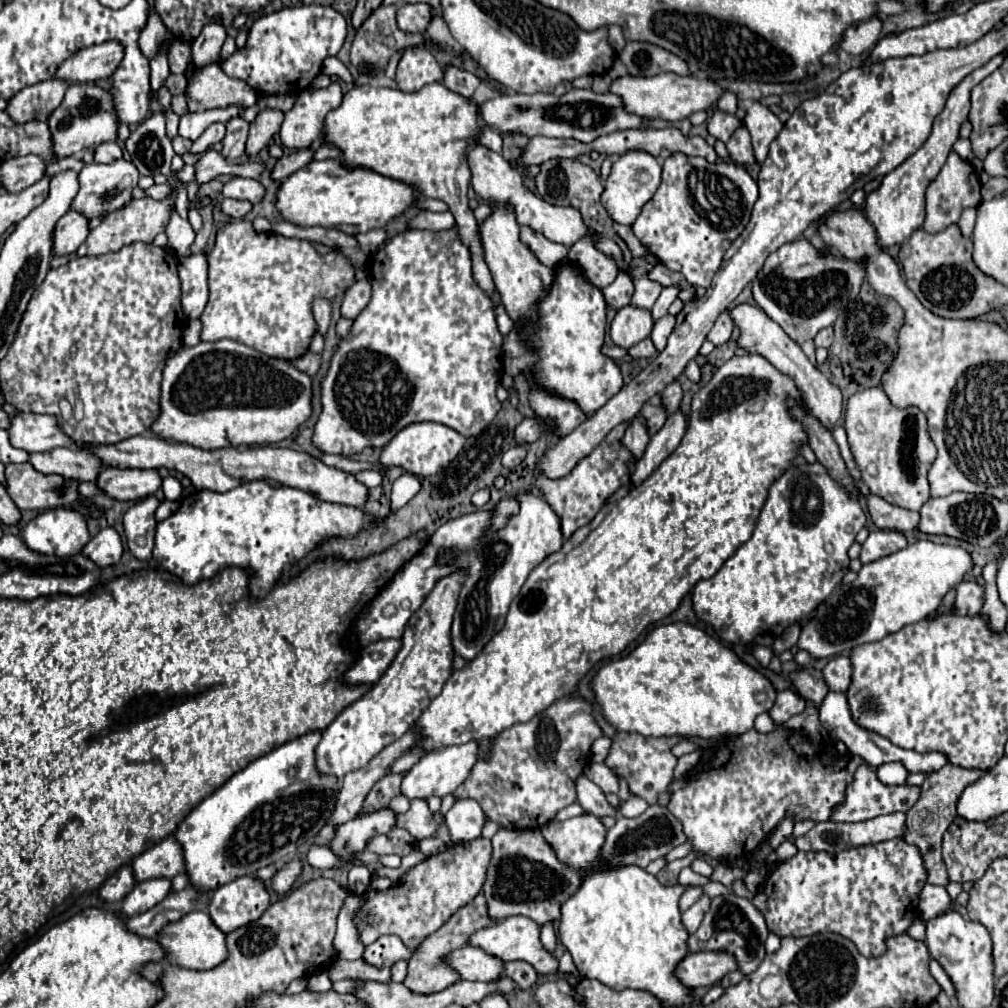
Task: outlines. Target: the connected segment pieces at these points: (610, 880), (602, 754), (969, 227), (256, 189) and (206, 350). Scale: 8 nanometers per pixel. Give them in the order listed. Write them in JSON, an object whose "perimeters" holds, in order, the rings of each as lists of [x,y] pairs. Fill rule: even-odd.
{"perimeters":[[[[584,811],[578,817],[566,819],[562,823],[548,823],[542,827],[542,833],[546,841],[552,845],[556,857],[568,865],[574,867],[574,871],[580,873],[580,887],[578,891],[562,903],[560,909],[560,941],[564,949],[572,955],[574,965],[586,979],[596,979],[610,989],[622,991],[622,989],[642,989],[652,995],[656,995],[664,1007],[672,1005],[684,1005],[690,1003],[692,997],[688,995],[688,989],[674,977],[676,963],[688,953],[686,939],[688,933],[682,927],[680,921],[680,909],[678,899],[682,891],[686,891],[686,885],[662,885],[654,875],[644,871],[642,867],[626,865],[626,867],[608,867],[604,865],[600,857],[600,849],[606,841],[606,827],[596,817]]],[[[600,737],[600,739],[596,739],[594,745],[592,745],[592,761],[604,763],[604,761],[606,761],[606,755],[610,753],[610,743],[612,743],[610,737]]],[[[964,209],[958,225],[960,225],[960,231],[964,237],[970,237],[972,231],[974,231],[974,223],[976,223],[976,209]]],[[[232,177],[230,181],[224,183],[222,195],[230,197],[230,199],[242,199],[242,201],[250,201],[250,203],[260,203],[262,197],[264,197],[264,187],[256,179]]],[[[232,339],[182,347],[164,367],[160,415],[152,433],[202,449],[270,445],[294,433],[310,413],[312,381],[290,361],[272,359]]]]}

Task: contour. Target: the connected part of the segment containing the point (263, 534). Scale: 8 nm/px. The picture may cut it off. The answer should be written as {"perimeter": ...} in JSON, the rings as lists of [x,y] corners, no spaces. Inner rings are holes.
{"perimeter":[[[250,481],[226,493],[194,491],[180,501],[180,509],[156,527],[154,559],[162,569],[178,575],[186,585],[198,583],[198,579],[210,579],[226,567],[242,567],[250,575],[250,591],[254,597],[264,597],[280,577],[282,569],[290,561],[304,557],[316,543],[332,535],[356,535],[360,529],[372,525],[362,509],[338,507],[336,503],[322,503],[306,491],[294,487],[272,487],[266,481]]]}

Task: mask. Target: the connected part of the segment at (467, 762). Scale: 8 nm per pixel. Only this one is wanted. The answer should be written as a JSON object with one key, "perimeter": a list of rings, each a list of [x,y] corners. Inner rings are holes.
{"perimeter":[[[470,741],[464,745],[452,745],[442,751],[426,753],[410,771],[406,771],[402,785],[400,785],[400,793],[406,795],[408,799],[428,799],[430,795],[436,795],[436,797],[450,795],[470,775],[470,769],[476,763],[476,755],[478,755],[476,741]]]}

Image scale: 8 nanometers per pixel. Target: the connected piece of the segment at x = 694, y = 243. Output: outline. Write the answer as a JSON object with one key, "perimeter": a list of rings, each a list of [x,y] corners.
{"perimeter":[[[674,153],[662,165],[662,183],[654,197],[642,207],[638,219],[632,225],[634,235],[640,243],[654,255],[662,265],[672,271],[684,275],[684,279],[694,287],[708,287],[714,273],[720,267],[720,261],[732,241],[744,231],[750,221],[752,205],[758,199],[758,185],[748,175],[748,171],[732,161],[718,161],[708,163],[706,159],[690,159],[682,153]]]}

